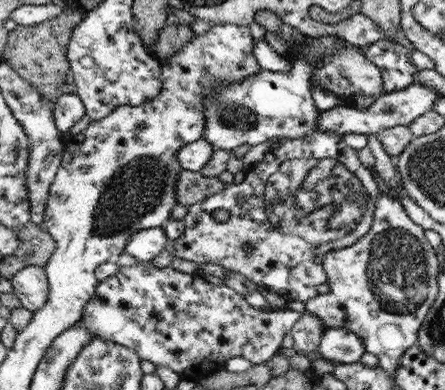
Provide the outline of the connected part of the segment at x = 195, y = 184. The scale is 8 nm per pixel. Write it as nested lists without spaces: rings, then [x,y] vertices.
[[[182,169],[178,173],[175,186],[177,204],[192,206],[202,202],[205,198],[219,193],[224,187],[222,181],[217,178],[204,176],[200,171],[187,171]]]

